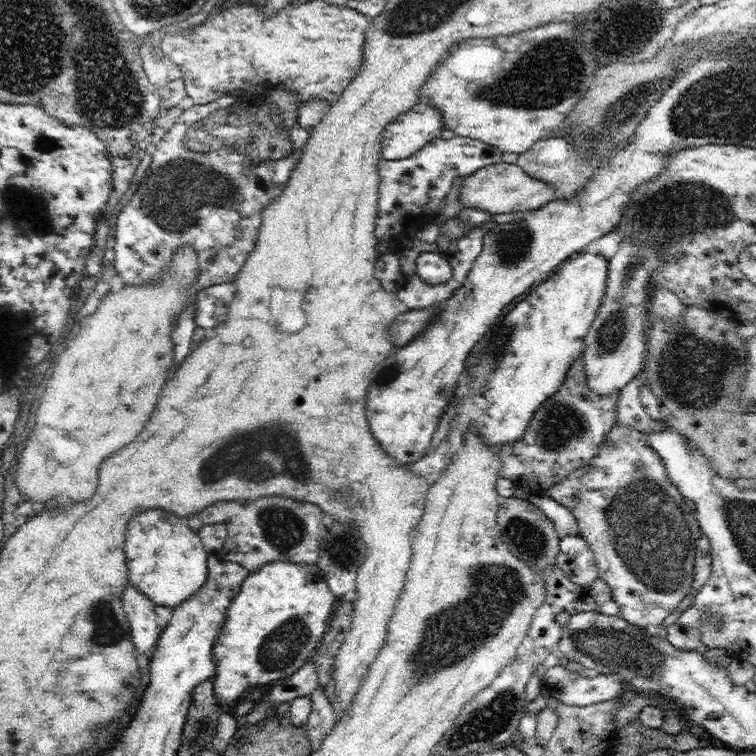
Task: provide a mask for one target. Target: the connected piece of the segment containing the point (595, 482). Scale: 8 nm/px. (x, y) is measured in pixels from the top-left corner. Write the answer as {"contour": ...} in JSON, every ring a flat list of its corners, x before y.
{"contour":[[616,422,606,434,598,456,588,466,570,472,566,480,552,484,545,493,576,517,576,534,590,544,598,576,609,585,624,620,642,629,658,627,688,596,694,582,696,540,703,532,695,511,686,506,686,498,666,474,661,456,649,445,646,433]]}

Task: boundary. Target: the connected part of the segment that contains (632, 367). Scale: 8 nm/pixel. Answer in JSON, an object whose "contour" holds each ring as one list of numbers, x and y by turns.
{"contour":[[623,239,618,252,609,260,607,288,600,309,585,336,583,350,586,378,592,392,608,396,622,388,644,370,646,363,646,334,650,322,648,312,652,298,652,272,664,268,656,249,642,243]]}

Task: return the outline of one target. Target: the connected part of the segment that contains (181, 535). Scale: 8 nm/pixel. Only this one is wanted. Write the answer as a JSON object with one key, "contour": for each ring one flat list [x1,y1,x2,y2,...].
{"contour":[[146,510,140,516,132,518,126,530,128,583,137,586,140,592,160,606,177,607,183,600,195,595,199,588,204,586,208,576,209,553,206,552,199,533,190,529,184,518,182,520,168,510]]}

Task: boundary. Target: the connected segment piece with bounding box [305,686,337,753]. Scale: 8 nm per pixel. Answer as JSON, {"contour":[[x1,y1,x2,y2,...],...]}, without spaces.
{"contour":[[316,686,310,697,312,709,305,727,306,735,312,741,312,753,314,753,321,748,322,740,329,736,337,721,332,704,321,686]]}

